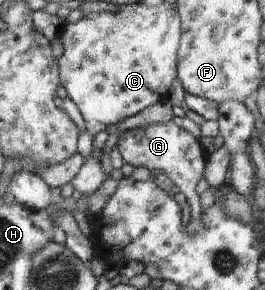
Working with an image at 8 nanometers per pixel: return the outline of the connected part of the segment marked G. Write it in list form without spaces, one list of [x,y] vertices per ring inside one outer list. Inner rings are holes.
[[[171,121],[166,124],[151,124],[125,130],[121,133],[115,148],[121,153],[125,163],[129,163],[133,167],[145,167],[149,171],[159,169],[171,178],[171,181],[179,187],[180,192],[185,195],[190,204],[191,216],[187,225],[187,234],[190,238],[195,237],[200,229],[202,217],[199,194],[195,191],[195,187],[203,179],[203,172],[208,160],[208,153],[201,147],[199,140]]]

